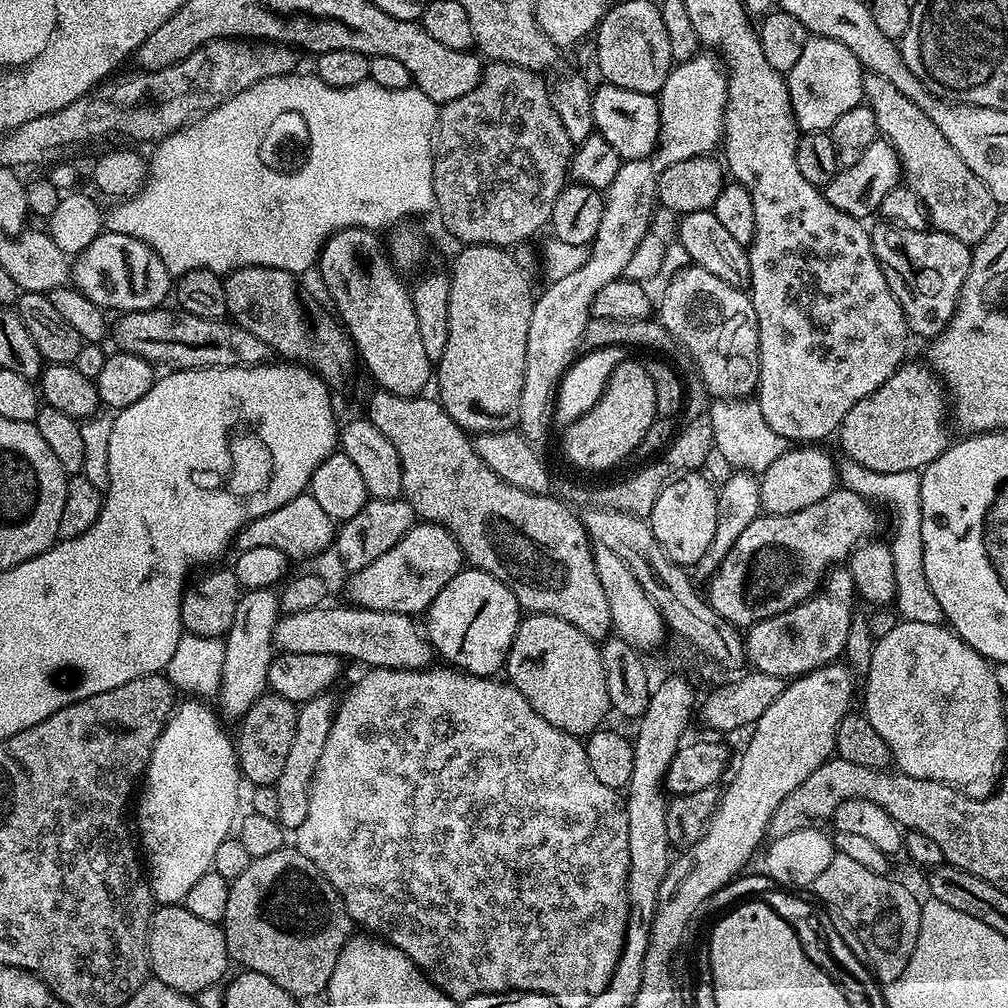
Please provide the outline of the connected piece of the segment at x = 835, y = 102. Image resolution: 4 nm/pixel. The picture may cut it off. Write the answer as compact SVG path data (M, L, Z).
M812 36L806 46L802 46L798 62L794 62L786 74L797 129L801 133L831 130L834 122L838 122L846 110L854 110L864 100L865 75L858 58L854 58L854 54L850 54L842 42L825 36Z

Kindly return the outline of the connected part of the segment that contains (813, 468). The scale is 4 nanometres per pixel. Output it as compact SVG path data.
M792 446L783 452L765 472L759 473L760 506L769 516L778 514L794 514L798 510L806 510L806 506L814 506L814 502L822 502L835 492L838 487L838 464L831 460L820 446Z

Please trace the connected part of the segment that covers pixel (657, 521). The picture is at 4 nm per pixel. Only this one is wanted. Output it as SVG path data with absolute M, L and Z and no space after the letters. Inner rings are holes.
M699 471L685 472L677 480L671 480L662 490L662 494L658 494L650 525L654 538L676 564L691 566L698 562L698 558L702 558L702 554L706 554L714 539L714 526L718 522L716 494L717 489L713 482Z

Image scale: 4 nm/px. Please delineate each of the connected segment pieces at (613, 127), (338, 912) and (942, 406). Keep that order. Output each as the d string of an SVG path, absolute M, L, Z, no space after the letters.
M601 83L600 89L592 92L592 127L602 138L614 146L614 150L625 160L644 160L656 151L660 142L660 111L655 95L634 90L622 90L613 84Z
M285 846L274 850L274 854L266 854L257 860L252 859L250 866L246 866L246 871L238 874L238 878L231 881L230 898L226 901L226 914L222 921L222 927L229 957L235 963L237 960L241 964L239 966L241 969L262 974L266 978L273 980L278 986L282 986L282 990L286 990L291 996L303 998L303 996L316 996L319 992L321 995L327 989L330 982L330 974L334 974L334 966L338 962L344 943L353 935L354 921L351 914L346 910L338 890L334 890L334 886L330 886L330 882L320 873L318 866L314 866L314 862L310 862L310 858L306 858L306 854L296 851L295 847Z
M923 363L902 364L873 394L850 408L838 429L847 459L878 473L919 471L945 451L950 443L944 420L948 414L946 392L934 372Z

